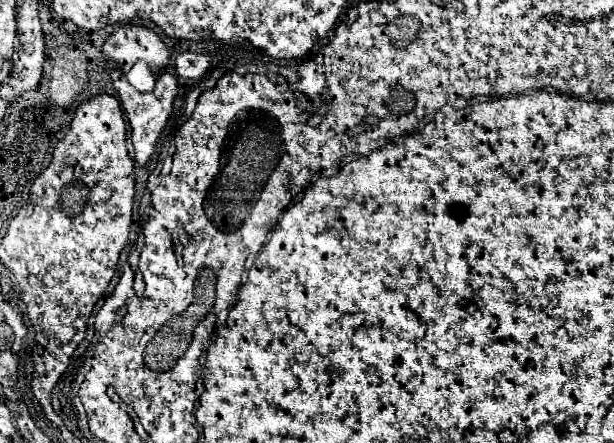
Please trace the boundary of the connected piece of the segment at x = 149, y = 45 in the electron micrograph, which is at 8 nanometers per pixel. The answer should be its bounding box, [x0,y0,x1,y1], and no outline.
[102,25,170,75]

